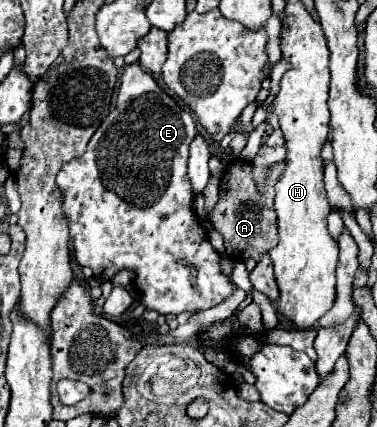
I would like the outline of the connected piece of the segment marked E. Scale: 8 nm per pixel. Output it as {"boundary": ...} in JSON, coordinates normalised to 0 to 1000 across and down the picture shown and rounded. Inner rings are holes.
{"boundary":[[[363,145],[332,155],[326,173],[321,173],[321,197],[316,197],[316,220],[310,220],[310,248],[294,258],[294,267],[273,281],[273,290],[257,300],[257,309],[241,319],[231,351],[220,365],[199,370],[194,379],[178,379],[162,403],[151,407],[151,431],[162,436],[162,450],[172,454],[172,501],[183,511],[183,539],[188,539],[188,562],[199,576],[199,604],[215,623],[236,623],[247,628],[247,646],[257,656],[294,656],[316,632],[342,628],[358,632],[358,670],[363,684],[379,703],[379,712],[401,726],[416,726],[422,735],[480,735],[480,731],[517,731],[517,726],[549,726],[570,712],[581,712],[586,703],[597,703],[602,693],[618,689],[623,670],[618,660],[586,642],[581,632],[581,609],[586,600],[570,590],[570,581],[560,576],[544,534],[528,525],[517,496],[512,496],[512,454],[501,454],[501,412],[496,412],[496,365],[501,365],[501,337],[507,328],[523,319],[523,300],[512,286],[512,272],[480,253],[469,244],[469,234],[459,234],[438,211],[422,206],[422,197],[406,187],[406,178],[395,169],[385,169]],[[523,628],[523,651],[512,651],[507,632]]]}

